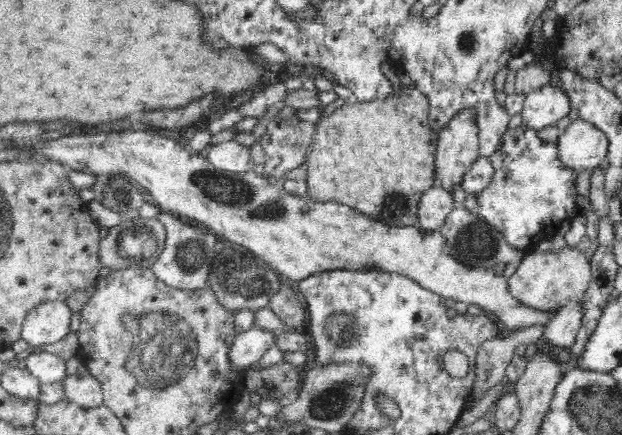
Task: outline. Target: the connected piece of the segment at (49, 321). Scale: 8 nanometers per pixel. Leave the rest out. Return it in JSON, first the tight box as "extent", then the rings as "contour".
{"extent":[20,301,71,346],"contour":[[[44,301],[26,313],[20,326],[20,337],[29,346],[53,344],[70,332],[71,316],[65,301]]]}

